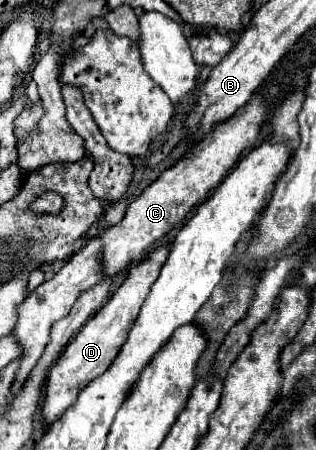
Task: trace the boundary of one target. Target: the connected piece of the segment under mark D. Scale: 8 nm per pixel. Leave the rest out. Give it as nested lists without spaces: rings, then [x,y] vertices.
[[[156,247],[154,251],[150,251],[146,255],[146,259],[142,259],[136,265],[130,265],[126,279],[112,293],[110,301],[90,321],[86,321],[86,325],[80,329],[80,333],[66,345],[64,353],[54,363],[54,367],[48,371],[48,377],[44,381],[44,389],[46,389],[46,397],[42,403],[44,425],[52,425],[54,421],[58,421],[62,417],[62,413],[76,401],[78,393],[82,389],[86,389],[96,377],[100,377],[112,365],[112,361],[120,353],[122,345],[126,343],[128,333],[140,313],[140,307],[142,307],[144,299],[148,297],[152,283],[158,279],[160,269],[168,259],[168,253],[170,253],[168,247]]]

